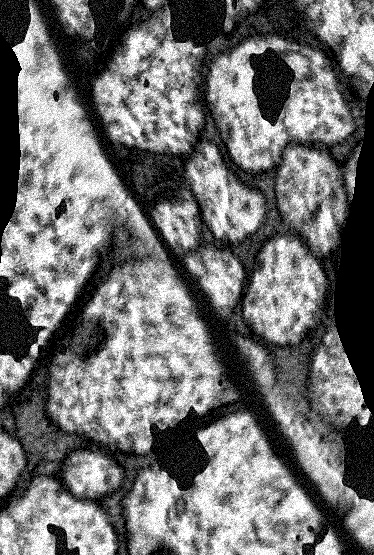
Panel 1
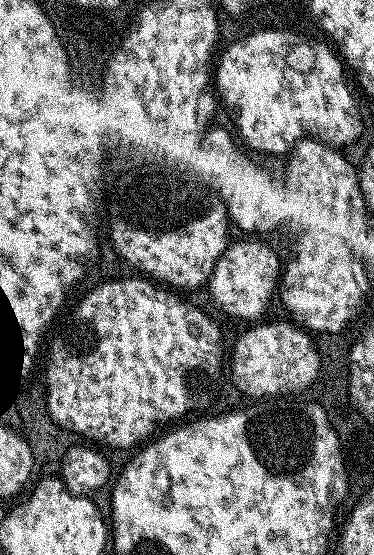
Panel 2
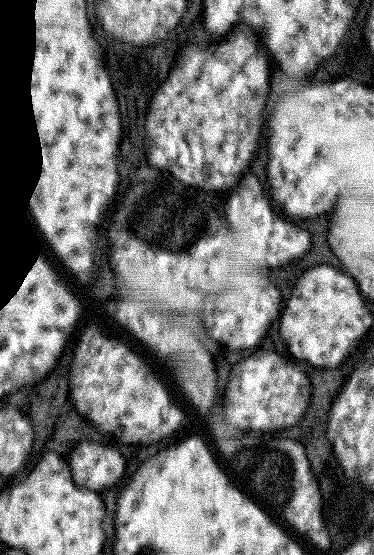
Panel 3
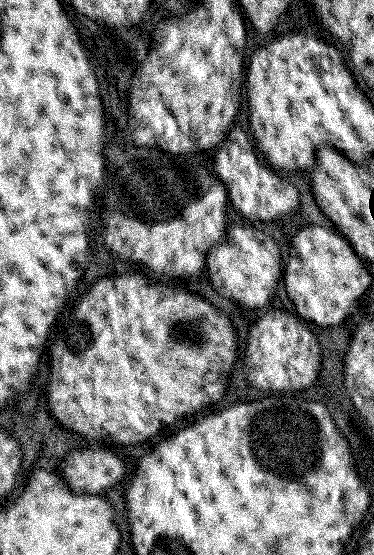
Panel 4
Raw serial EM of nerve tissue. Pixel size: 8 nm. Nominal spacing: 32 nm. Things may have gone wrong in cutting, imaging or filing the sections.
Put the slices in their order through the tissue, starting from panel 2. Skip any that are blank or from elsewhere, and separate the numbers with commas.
2, 1, 4, 3

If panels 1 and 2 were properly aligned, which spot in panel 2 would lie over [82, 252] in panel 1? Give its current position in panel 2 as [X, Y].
[68, 256]

